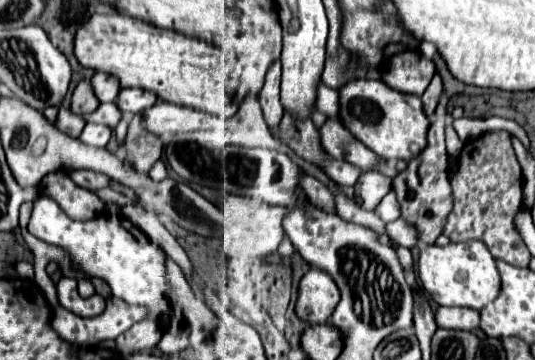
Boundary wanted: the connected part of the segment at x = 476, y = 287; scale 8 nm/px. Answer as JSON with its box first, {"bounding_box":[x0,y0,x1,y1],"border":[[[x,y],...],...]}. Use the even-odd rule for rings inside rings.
{"bounding_box":[418,241,502,309],"border":[[[464,241],[464,243],[448,243],[446,247],[424,245],[420,249],[418,261],[418,277],[424,289],[432,295],[438,305],[456,305],[470,309],[484,309],[492,303],[502,287],[500,273],[496,267],[496,259],[484,241]]]}

